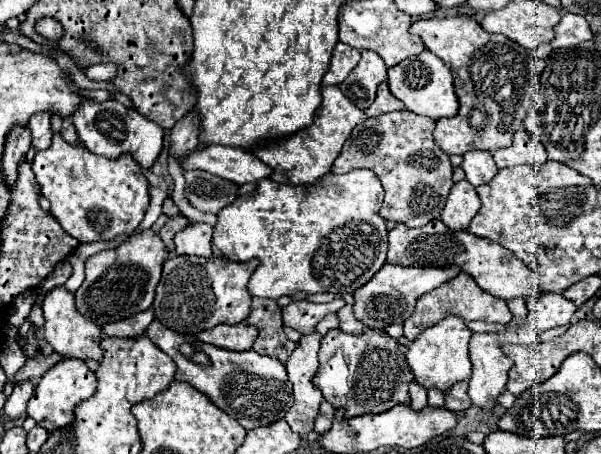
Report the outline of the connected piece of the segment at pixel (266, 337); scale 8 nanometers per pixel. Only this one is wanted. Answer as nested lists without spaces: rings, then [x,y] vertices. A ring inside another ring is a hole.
[[[252,297],[252,309],[246,319],[250,325],[258,329],[258,339],[254,343],[254,351],[260,355],[276,357],[286,363],[288,355],[296,349],[296,343],[288,341],[282,325],[282,311],[272,299]]]

